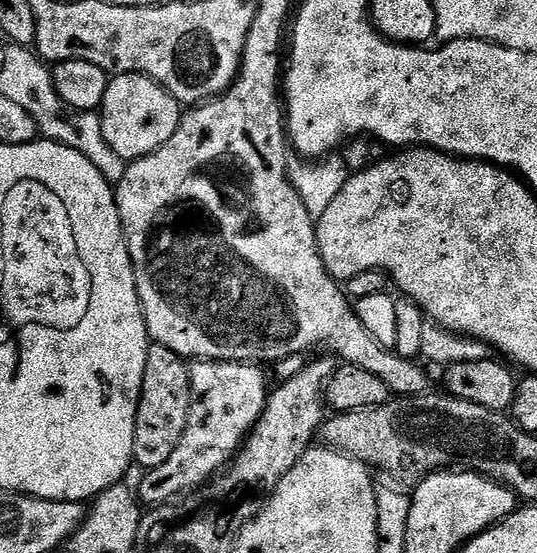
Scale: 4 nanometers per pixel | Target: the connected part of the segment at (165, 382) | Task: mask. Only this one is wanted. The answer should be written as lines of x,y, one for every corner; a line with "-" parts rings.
149,344
146,355
146,371
142,375
142,391
140,392
140,402
136,412
136,422
134,423
134,447
132,448
132,459
137,466
141,465
141,470
147,471
162,467
170,455
174,455
174,447
182,439
182,431
186,431
186,415
190,415
190,375
189,366
185,358
180,357
170,347

